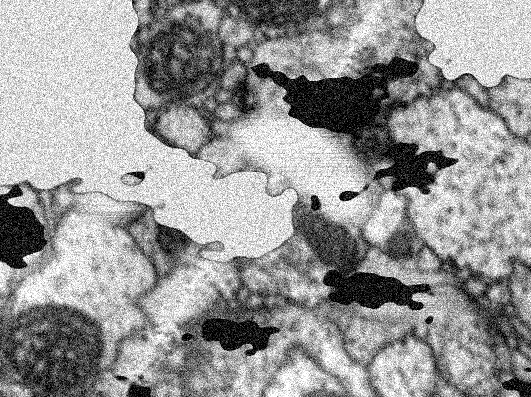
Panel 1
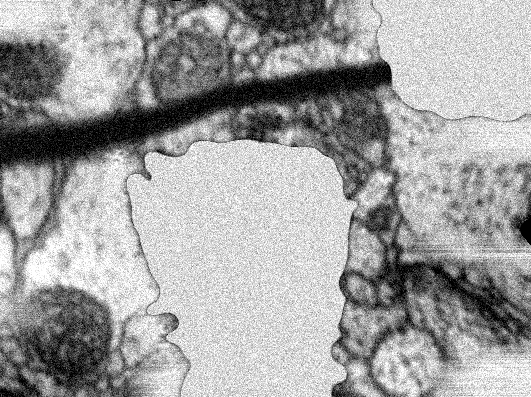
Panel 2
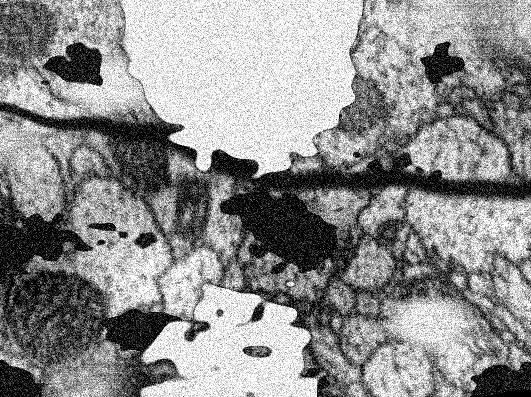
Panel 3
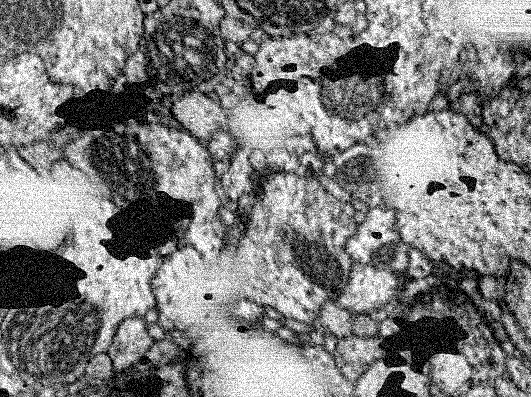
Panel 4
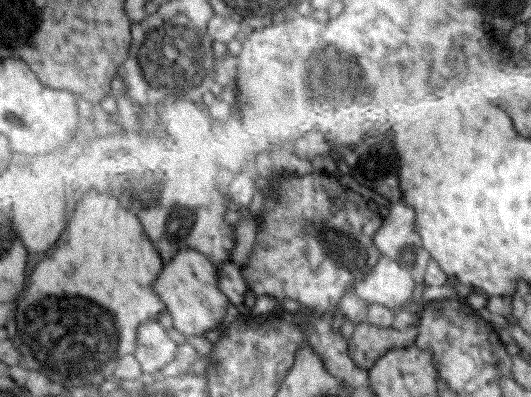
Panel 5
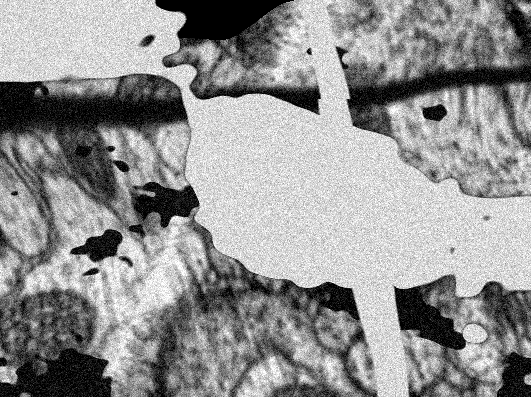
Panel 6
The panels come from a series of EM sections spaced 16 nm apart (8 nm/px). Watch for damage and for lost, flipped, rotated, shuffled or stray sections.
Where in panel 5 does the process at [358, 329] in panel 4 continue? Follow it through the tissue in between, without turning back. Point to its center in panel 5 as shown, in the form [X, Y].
[380, 316]

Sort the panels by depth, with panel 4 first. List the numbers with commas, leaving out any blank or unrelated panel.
4, 3, 5, 2, 1, 6

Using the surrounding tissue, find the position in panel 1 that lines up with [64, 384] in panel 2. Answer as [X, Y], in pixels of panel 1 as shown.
[42, 396]

